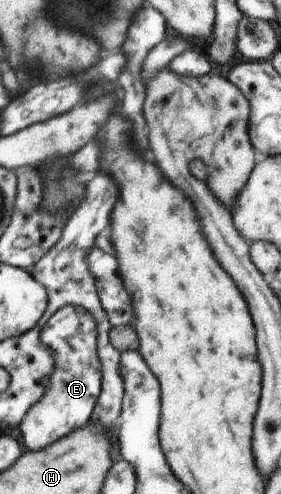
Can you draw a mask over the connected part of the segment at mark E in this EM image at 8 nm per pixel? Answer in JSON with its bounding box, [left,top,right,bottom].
[18,305,103,451]

